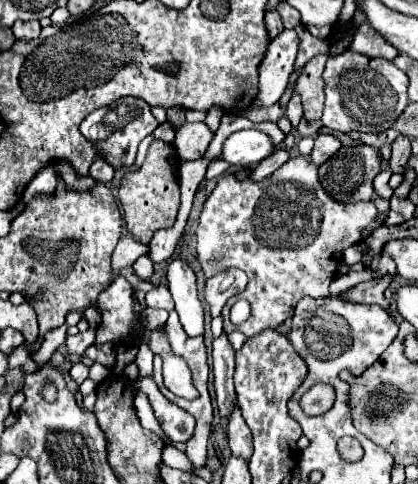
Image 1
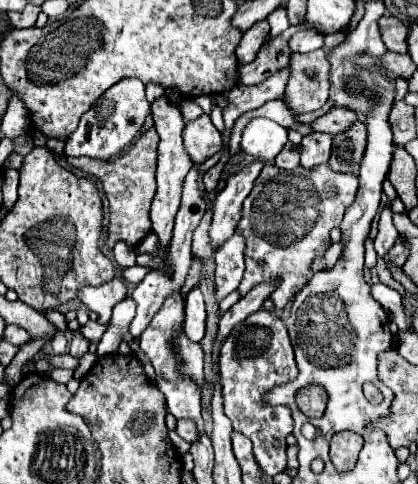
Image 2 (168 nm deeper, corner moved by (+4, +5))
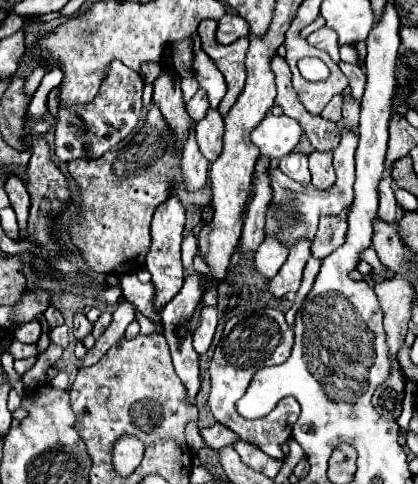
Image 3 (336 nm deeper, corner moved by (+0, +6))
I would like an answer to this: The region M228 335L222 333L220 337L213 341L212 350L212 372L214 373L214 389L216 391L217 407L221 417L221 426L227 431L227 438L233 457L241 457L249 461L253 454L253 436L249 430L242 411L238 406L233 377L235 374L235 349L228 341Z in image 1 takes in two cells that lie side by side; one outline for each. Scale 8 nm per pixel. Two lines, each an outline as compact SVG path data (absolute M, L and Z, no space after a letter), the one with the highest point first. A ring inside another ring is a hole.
M225 333L215 338L211 354L217 407L220 410L221 426L225 430L227 429L227 416L230 415L234 400L237 399L233 384L235 374L235 349L228 339L228 335Z
M237 399L234 400L233 409L227 416L226 431L233 457L241 457L249 461L253 454L253 436L242 417Z

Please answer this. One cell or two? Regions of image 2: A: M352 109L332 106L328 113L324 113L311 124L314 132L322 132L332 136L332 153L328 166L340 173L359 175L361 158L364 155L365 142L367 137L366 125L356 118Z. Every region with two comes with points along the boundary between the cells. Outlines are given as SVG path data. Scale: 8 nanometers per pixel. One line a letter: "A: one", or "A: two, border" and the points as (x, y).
A: two, border (357, 120), (344, 130), (332, 136)

